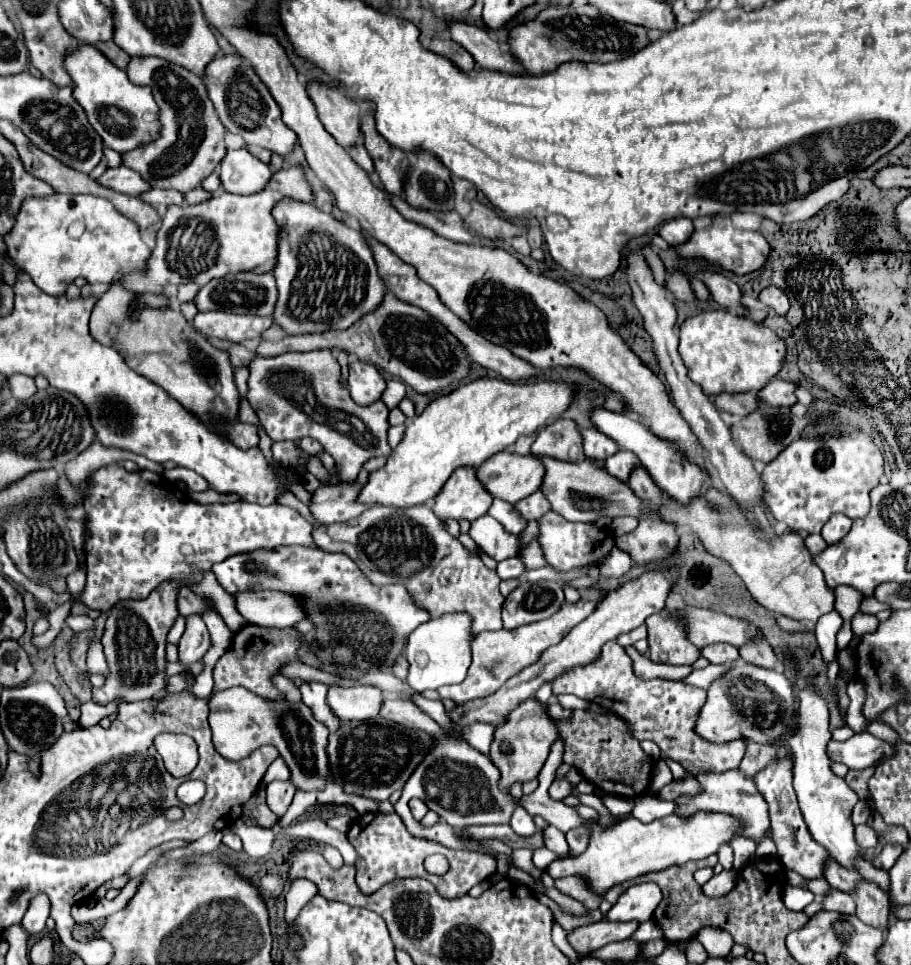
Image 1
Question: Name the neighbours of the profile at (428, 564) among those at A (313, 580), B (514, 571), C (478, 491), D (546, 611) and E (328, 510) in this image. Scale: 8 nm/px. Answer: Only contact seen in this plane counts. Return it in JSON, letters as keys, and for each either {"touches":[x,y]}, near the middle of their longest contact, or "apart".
{"A":{"touches":[375,583]},"B":{"touches":[498,575]},"C":{"touches":[435,514]},"D":{"touches":[500,613]},"E":{"touches":[346,520]}}

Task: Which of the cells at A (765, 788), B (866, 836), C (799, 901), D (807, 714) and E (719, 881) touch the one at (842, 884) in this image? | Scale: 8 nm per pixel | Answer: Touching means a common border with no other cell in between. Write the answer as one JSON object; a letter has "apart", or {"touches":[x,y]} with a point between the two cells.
{"A":{"touches":[823,867]},"B":"apart","C":"apart","D":{"touches":[841,865]},"E":"apart"}

